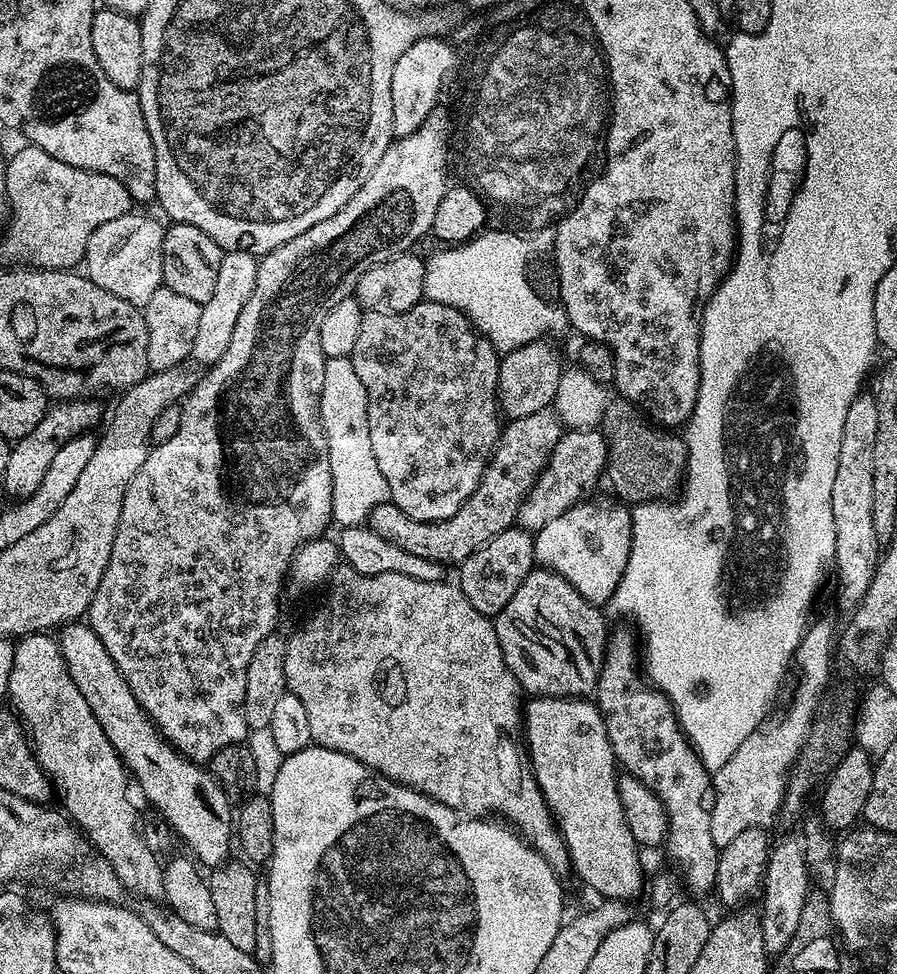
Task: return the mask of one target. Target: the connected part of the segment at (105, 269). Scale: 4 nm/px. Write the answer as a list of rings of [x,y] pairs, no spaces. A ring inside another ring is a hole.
[[[127,212],[122,218],[110,218],[110,222],[98,226],[98,230],[90,234],[82,268],[88,279],[102,286],[102,290],[110,290],[110,294],[118,294],[118,298],[126,302],[143,306],[164,283],[162,242],[165,225],[152,216],[139,216],[138,212]]]

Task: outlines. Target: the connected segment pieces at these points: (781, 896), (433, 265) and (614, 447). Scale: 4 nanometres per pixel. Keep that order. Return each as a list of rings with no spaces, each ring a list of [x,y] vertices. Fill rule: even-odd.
[[[799,839],[780,840],[771,845],[768,853],[768,865],[764,871],[764,912],[759,913],[760,929],[764,939],[764,951],[778,954],[794,938],[794,930],[798,930],[798,918],[802,918],[802,906],[810,891],[808,885],[810,865],[804,857],[804,845]]]
[[[481,231],[463,244],[441,247],[441,252],[424,260],[425,297],[464,312],[471,320],[472,327],[482,333],[501,354],[513,352],[518,346],[526,346],[535,340],[544,340],[547,332],[560,332],[569,327],[567,316],[543,291],[536,290],[542,284],[542,280],[540,282],[536,277],[540,259],[553,251],[555,242],[556,239],[548,236],[548,232],[544,232],[544,236],[535,236],[533,240],[516,240],[516,236],[488,236]]]
[[[616,394],[609,399],[606,410],[602,414],[598,425],[599,431],[604,434],[604,441],[608,444],[608,462],[606,465],[606,480],[612,483],[612,488],[621,501],[635,506],[644,504],[648,500],[663,500],[671,497],[672,492],[681,487],[682,477],[688,462],[688,447],[675,431],[665,430],[655,423],[649,422],[642,415],[636,405]]]

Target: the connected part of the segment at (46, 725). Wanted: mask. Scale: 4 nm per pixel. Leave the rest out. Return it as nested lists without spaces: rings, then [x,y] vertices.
[[[33,634],[23,637],[16,644],[7,695],[7,699],[12,700],[11,711],[16,713],[26,733],[40,769],[51,780],[58,800],[60,796],[64,803],[62,808],[68,819],[83,833],[88,843],[107,858],[114,874],[118,874],[118,882],[122,882],[125,893],[132,895],[133,892],[140,900],[163,901],[164,867],[155,850],[140,837],[136,808],[128,797],[129,773],[114,746],[110,746],[106,734],[102,734],[102,726],[98,726],[98,718],[94,718],[90,706],[86,706],[86,698],[78,694],[78,686],[74,686],[74,678],[70,678],[59,643],[50,637],[48,634]]]

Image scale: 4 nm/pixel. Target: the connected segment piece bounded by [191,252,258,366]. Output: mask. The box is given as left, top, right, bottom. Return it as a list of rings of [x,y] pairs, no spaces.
[[[225,252],[222,266],[218,266],[218,283],[210,302],[200,309],[198,318],[198,335],[194,337],[191,359],[197,365],[211,366],[226,354],[226,346],[230,346],[230,338],[234,335],[234,326],[238,322],[238,314],[242,314],[242,306],[250,302],[250,293],[254,291],[254,282],[258,279],[258,260],[250,252]]]

